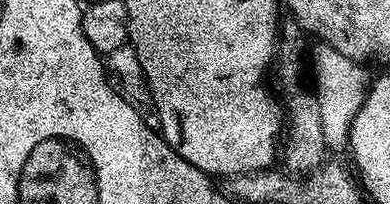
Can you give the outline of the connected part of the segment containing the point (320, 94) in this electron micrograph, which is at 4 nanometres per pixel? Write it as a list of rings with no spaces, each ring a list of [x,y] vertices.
[[[318,43],[315,46],[310,53],[310,65],[314,68],[312,89],[318,98],[324,143],[327,150],[345,150],[350,143],[352,123],[366,101],[366,94],[370,92],[372,77],[366,74],[367,66],[363,62],[348,59],[348,55],[342,55],[336,47],[325,43]]]

